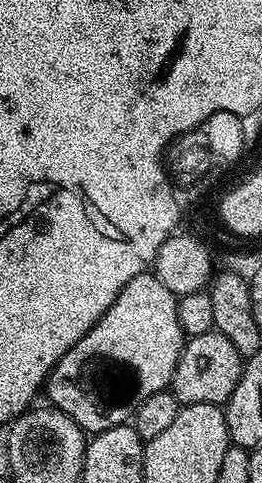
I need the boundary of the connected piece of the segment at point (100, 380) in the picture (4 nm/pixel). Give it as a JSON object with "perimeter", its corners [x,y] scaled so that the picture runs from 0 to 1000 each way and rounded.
{"perimeter":[[[584,563],[519,569],[427,636],[225,743],[176,785],[187,836],[260,859],[332,899],[477,880],[565,818],[637,803],[695,733],[679,617]]]}

